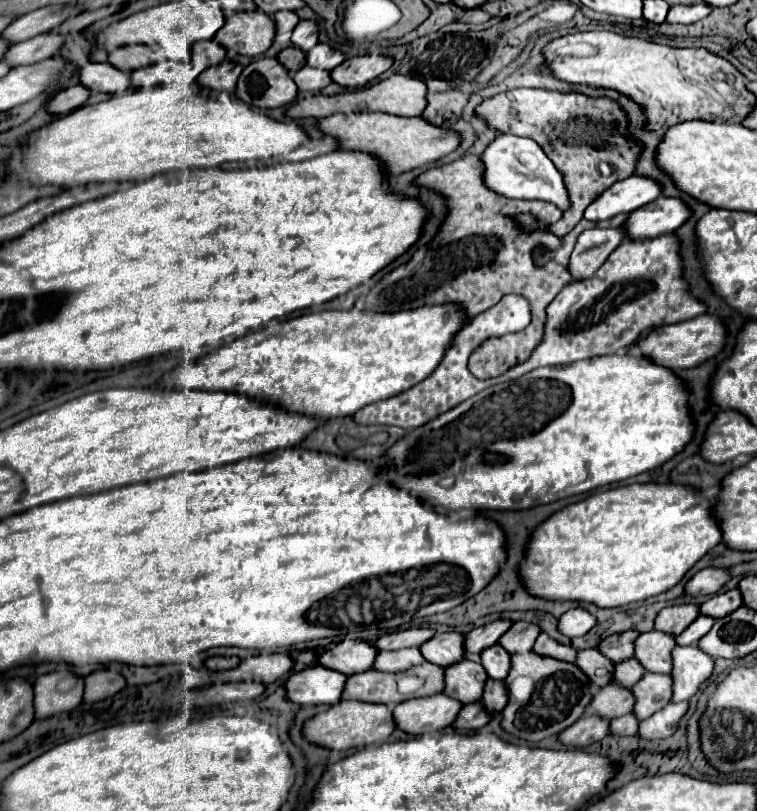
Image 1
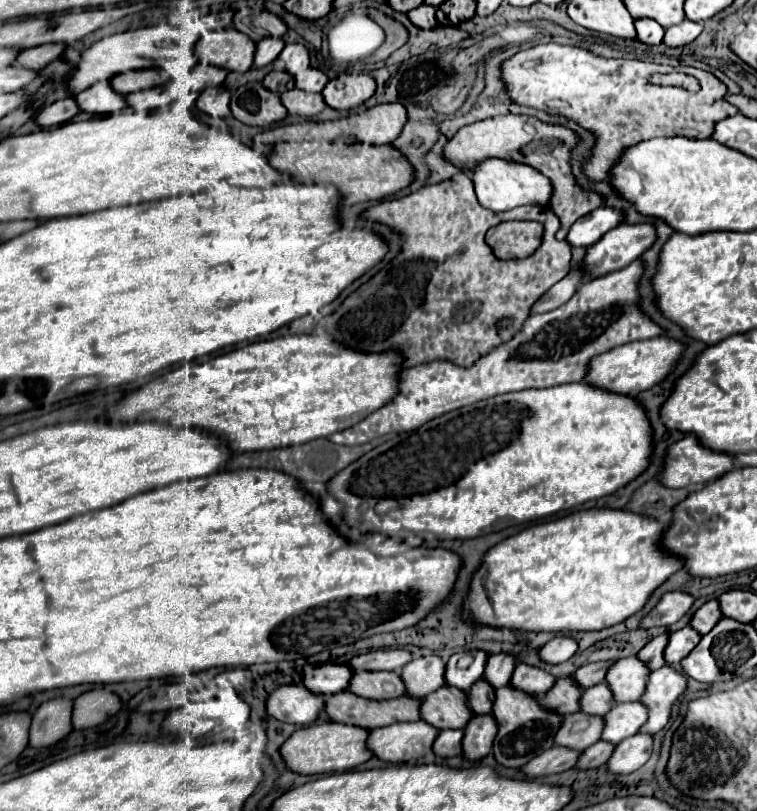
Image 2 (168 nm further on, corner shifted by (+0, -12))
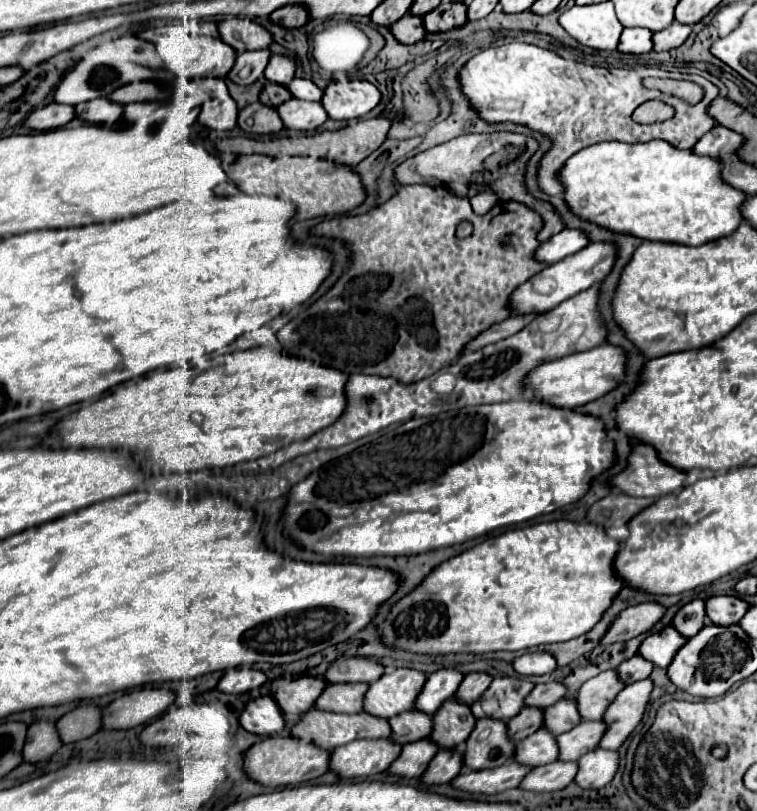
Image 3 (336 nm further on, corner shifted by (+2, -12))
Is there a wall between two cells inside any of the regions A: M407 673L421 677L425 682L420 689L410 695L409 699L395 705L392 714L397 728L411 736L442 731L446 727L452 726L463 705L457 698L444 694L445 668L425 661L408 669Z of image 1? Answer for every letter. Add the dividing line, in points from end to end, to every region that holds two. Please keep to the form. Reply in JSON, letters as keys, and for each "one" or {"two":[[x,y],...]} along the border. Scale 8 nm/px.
{"A":{"two":[[443,691],[426,696],[410,695]]}}

